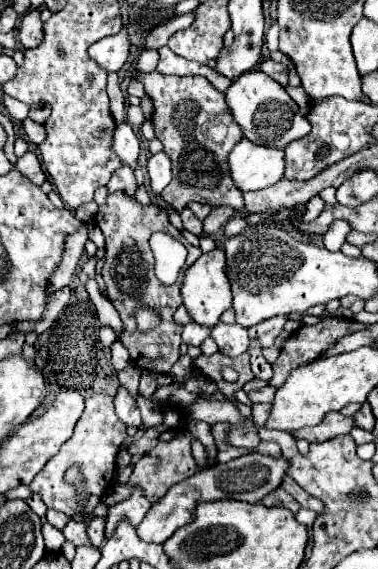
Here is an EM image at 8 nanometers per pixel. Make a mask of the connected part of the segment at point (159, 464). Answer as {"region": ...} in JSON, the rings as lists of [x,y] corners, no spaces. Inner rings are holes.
{"region":[[[185,431],[185,433],[177,433],[171,441],[161,441],[161,443],[157,443],[157,447],[153,447],[147,455],[143,455],[143,457],[137,461],[129,483],[127,483],[127,485],[117,485],[117,487],[113,489],[115,493],[107,491],[107,493],[103,495],[103,503],[115,505],[115,503],[127,499],[133,487],[141,487],[141,489],[145,491],[145,497],[147,497],[151,503],[155,503],[157,499],[161,499],[161,497],[167,493],[167,489],[169,489],[171,485],[175,485],[175,483],[179,483],[179,481],[191,477],[191,475],[197,471],[197,463],[195,463],[193,455],[191,455],[191,439],[193,439],[191,433]]]}

